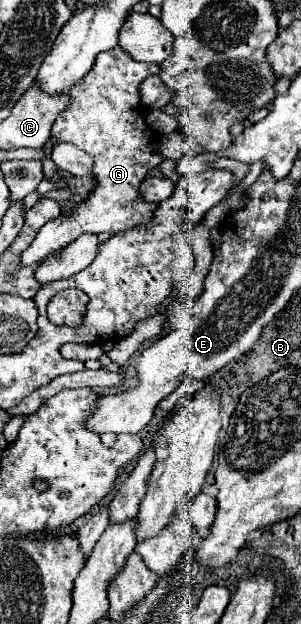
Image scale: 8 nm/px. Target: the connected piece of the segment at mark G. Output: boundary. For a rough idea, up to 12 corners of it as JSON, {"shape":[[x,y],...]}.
{"shape":[[116,46],[70,90],[52,136],[92,156],[86,200],[20,256],[152,218],[140,176],[164,160],[140,84],[158,64]]}

